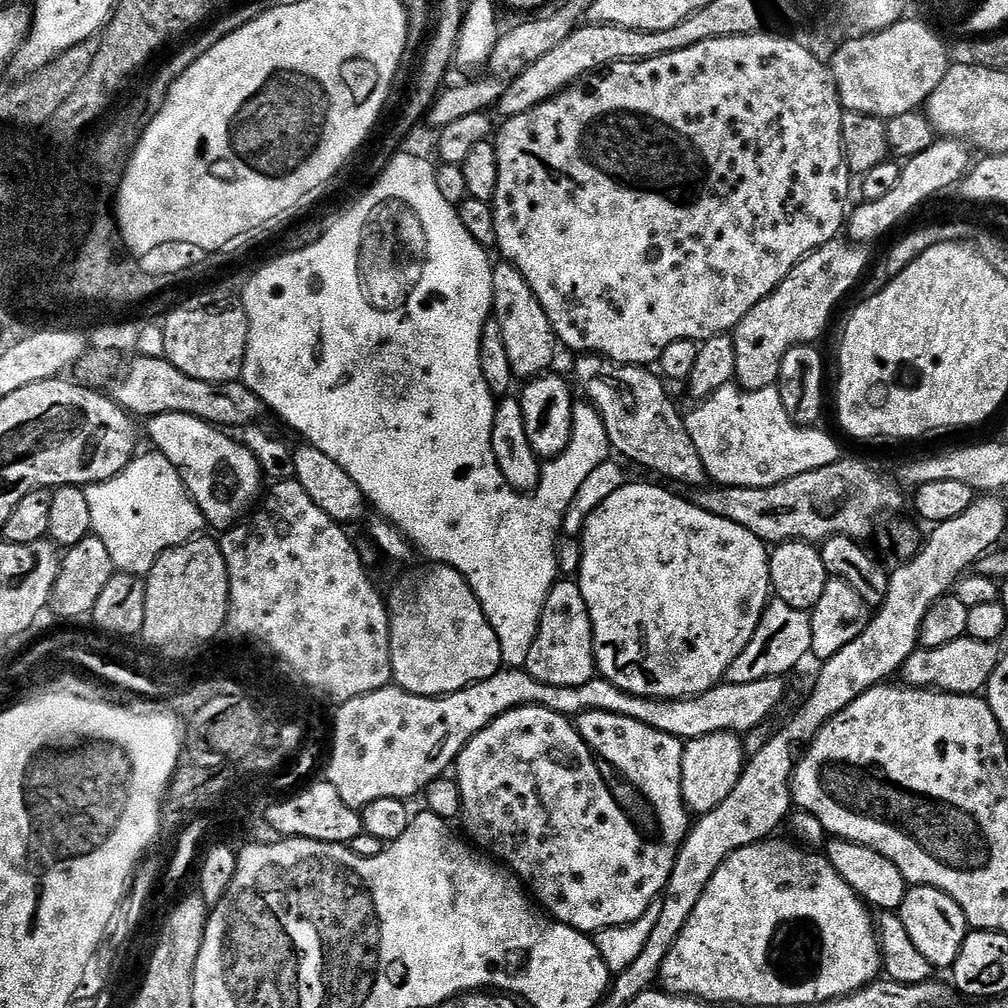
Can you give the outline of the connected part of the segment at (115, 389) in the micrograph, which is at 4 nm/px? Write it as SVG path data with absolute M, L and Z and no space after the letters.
M140 354L136 358L129 362L128 369L120 377L117 375L111 381L110 391L114 403L133 417L151 418L173 412L192 415L221 430L239 430L265 419L266 409L262 398L258 398L258 394L254 394L254 390L250 390L240 380L225 384L202 382L198 378L190 378L190 374L182 374L182 370L178 370L178 366L171 364L164 356L148 357Z

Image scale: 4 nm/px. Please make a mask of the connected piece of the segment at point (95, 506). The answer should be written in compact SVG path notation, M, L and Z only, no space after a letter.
M156 450L149 456L137 455L114 478L104 484L90 484L84 488L86 502L90 502L90 522L92 532L110 550L113 569L131 572L133 576L143 577L152 569L152 563L168 548L185 544L205 531L206 523L199 506L192 500L179 470Z

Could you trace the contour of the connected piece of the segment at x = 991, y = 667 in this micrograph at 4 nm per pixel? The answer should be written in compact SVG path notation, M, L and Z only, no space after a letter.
M970 635L963 636L961 640L946 642L946 646L917 647L904 663L903 683L909 688L930 688L937 692L953 692L959 696L974 696L983 693L1001 660L1002 648L1000 647L999 643L982 642Z

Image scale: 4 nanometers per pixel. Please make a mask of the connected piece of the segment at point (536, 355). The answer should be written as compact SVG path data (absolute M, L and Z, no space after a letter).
M500 262L492 269L492 310L498 326L502 326L502 338L506 342L506 355L510 358L510 370L517 381L527 382L545 375L556 356L558 341L542 310L542 302L530 290L530 282L514 265Z

